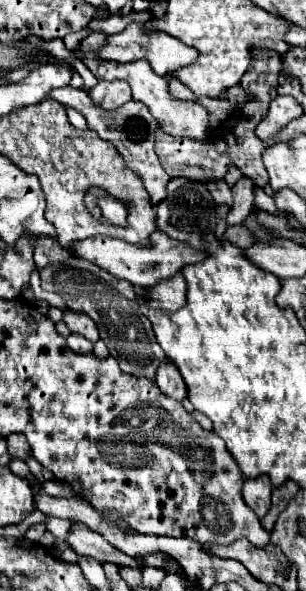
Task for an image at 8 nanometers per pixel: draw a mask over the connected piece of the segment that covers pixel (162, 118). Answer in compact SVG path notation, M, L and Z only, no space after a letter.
M91 34L85 40L81 40L81 46L85 46L85 60L83 62L93 72L93 76L97 80L127 80L131 86L131 92L133 92L133 100L139 100L149 108L149 112L155 116L155 120L159 122L159 128L163 132L177 136L177 138L185 136L191 140L206 139L209 130L207 110L193 100L179 100L179 98L171 96L169 88L167 88L167 80L163 76L155 74L153 68L145 60L137 60L133 64L117 64L117 62L101 62L95 58L95 54L89 54L89 52L93 52L93 48L101 48L105 36L107 34Z

